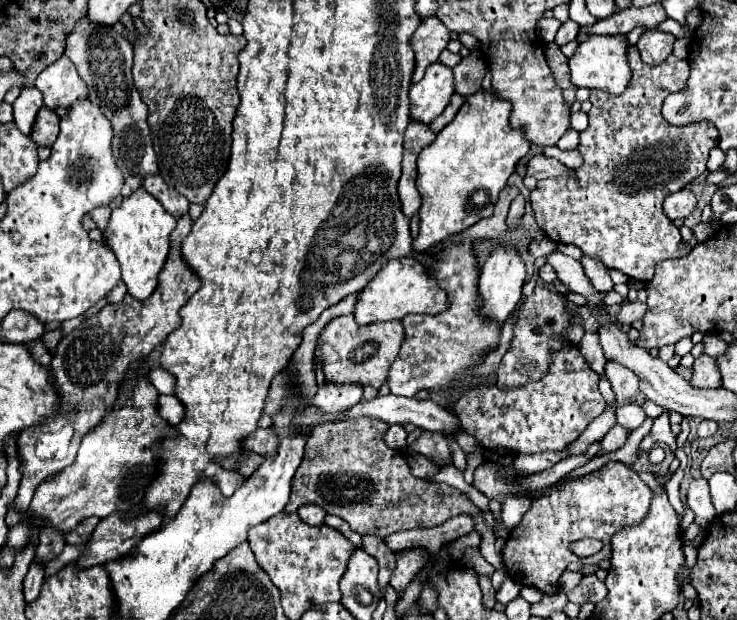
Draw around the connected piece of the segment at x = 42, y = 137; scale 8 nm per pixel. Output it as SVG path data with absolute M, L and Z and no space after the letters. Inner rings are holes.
M43 106L33 124L31 138L39 146L53 146L53 142L57 140L57 134L59 134L59 116L47 106Z

